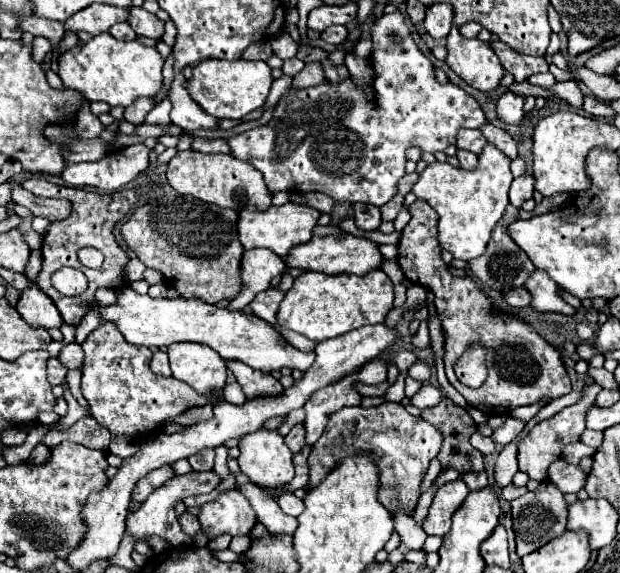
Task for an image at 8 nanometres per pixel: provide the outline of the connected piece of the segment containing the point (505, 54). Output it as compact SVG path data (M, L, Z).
M490 41L490 47L498 55L502 67L508 73L512 73L516 81L526 81L534 73L548 71L548 61L544 57L532 57L532 55L518 53L518 51L506 47L506 43L502 43L502 41Z

